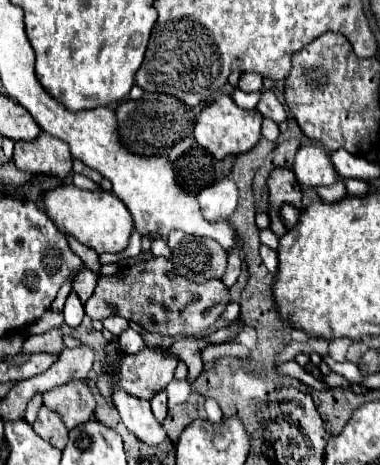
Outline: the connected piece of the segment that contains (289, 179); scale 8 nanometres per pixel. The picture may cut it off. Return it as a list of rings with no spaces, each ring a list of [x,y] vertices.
[[[275,168],[267,180],[269,188],[269,214],[271,214],[271,230],[281,238],[287,232],[287,226],[283,218],[279,216],[283,204],[291,204],[301,210],[301,184],[297,184],[297,178],[287,168]]]

